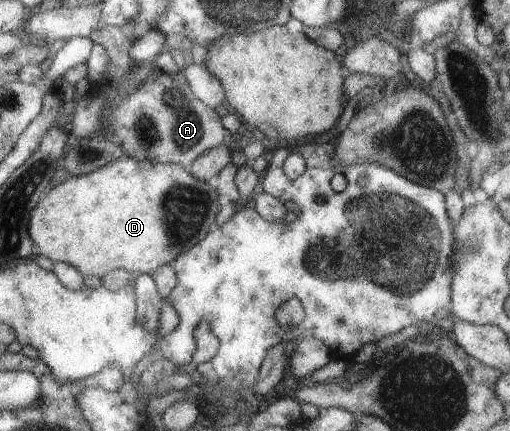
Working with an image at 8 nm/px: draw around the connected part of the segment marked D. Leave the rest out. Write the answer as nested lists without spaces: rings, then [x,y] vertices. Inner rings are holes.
[[[127,156],[89,175],[71,177],[49,191],[31,214],[30,234],[36,253],[54,262],[69,263],[86,276],[95,275],[102,279],[115,270],[152,274],[202,242],[215,227],[223,204],[215,182],[197,179],[189,168],[173,162],[153,163]]]

